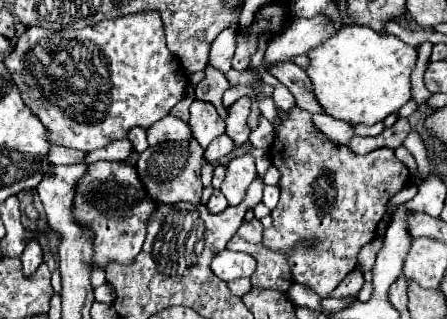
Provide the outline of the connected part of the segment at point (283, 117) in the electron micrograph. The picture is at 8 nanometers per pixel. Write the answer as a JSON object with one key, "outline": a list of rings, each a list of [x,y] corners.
{"outline":[[[295,105],[293,109],[289,109],[289,111],[277,109],[277,115],[279,115],[279,123],[281,123],[281,125],[279,125],[277,131],[275,131],[275,141],[273,141],[271,149],[269,149],[269,155],[271,155],[273,165],[275,165],[275,167],[279,169],[279,173],[281,173],[281,179],[279,179],[281,199],[279,199],[277,207],[271,211],[273,227],[269,227],[269,229],[263,231],[263,241],[265,241],[265,245],[267,245],[269,249],[273,249],[273,251],[281,251],[281,249],[283,249],[283,251],[291,251],[293,245],[297,245],[299,241],[305,241],[305,239],[317,239],[319,243],[317,243],[315,247],[299,247],[299,249],[293,249],[293,251],[289,253],[289,265],[291,265],[293,279],[295,279],[297,283],[309,285],[319,297],[327,297],[327,295],[339,285],[339,281],[341,281],[347,273],[351,273],[351,271],[357,267],[357,253],[359,253],[359,249],[361,249],[363,245],[367,245],[369,241],[375,239],[375,229],[377,229],[377,223],[381,221],[383,213],[387,211],[387,201],[389,201],[393,195],[397,195],[397,193],[409,183],[409,171],[407,171],[407,167],[405,167],[401,161],[397,161],[395,151],[389,149],[389,147],[371,151],[369,155],[357,155],[357,153],[353,153],[347,145],[337,145],[337,143],[333,143],[325,133],[321,133],[321,131],[315,127],[315,123],[311,121],[311,113],[309,113],[309,111],[303,111],[303,109],[297,107],[297,105]]]}

